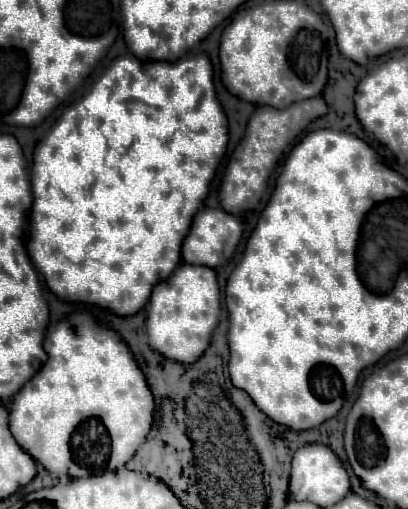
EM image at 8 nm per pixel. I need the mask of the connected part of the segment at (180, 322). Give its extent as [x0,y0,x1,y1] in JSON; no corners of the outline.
[147,263,221,363]

